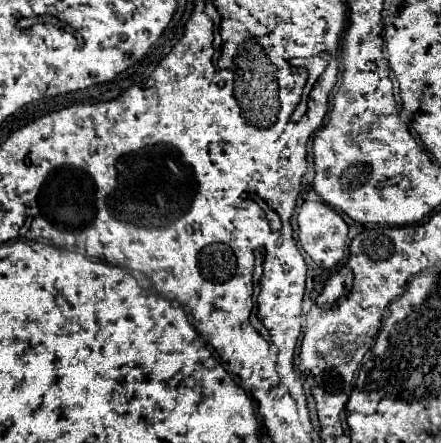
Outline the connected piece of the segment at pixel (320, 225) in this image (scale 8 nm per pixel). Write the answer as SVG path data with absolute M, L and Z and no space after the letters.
M306 201L298 211L298 243L320 267L334 267L344 257L348 225L326 203Z

